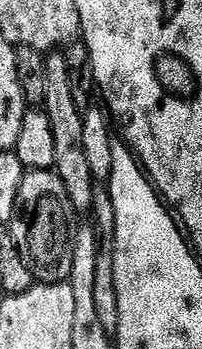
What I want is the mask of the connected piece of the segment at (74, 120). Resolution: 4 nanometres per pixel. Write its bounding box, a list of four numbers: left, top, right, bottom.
[42,52,96,211]

